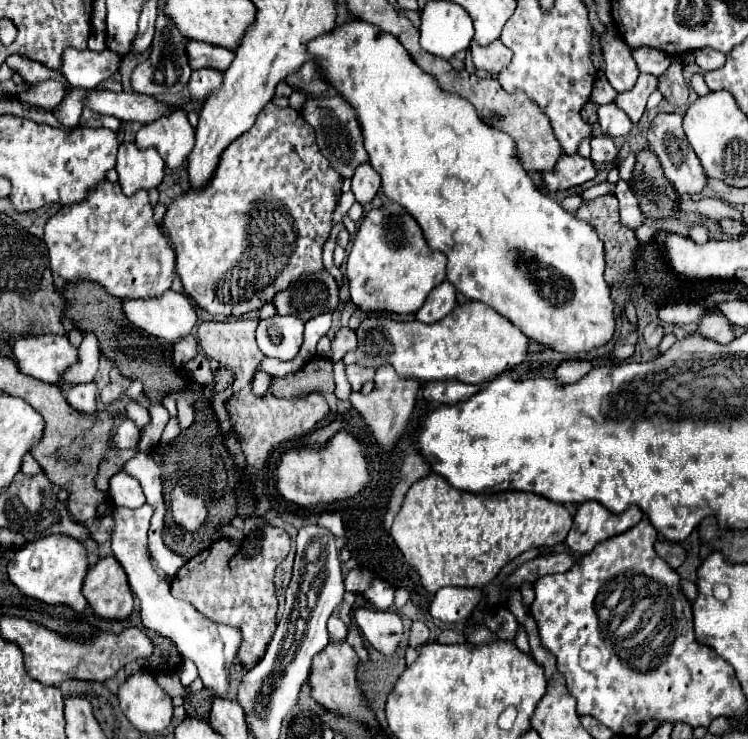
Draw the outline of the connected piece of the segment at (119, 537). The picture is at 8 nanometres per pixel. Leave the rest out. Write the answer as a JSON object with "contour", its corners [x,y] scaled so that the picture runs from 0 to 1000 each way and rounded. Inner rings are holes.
{"contour":[[[194,682],[183,690],[154,687],[151,690],[154,720],[148,728],[151,750],[170,777],[175,798],[189,812],[191,847],[229,863],[237,871],[239,885],[247,890],[255,890],[263,899],[266,915],[269,915],[274,931],[282,934],[287,942],[301,945],[301,939],[306,934],[309,901],[311,901],[314,885],[317,885],[322,861],[314,850],[301,847],[301,844],[290,844],[290,842],[279,842],[255,817],[229,806],[226,788],[221,782],[213,782],[213,777],[202,760],[199,742],[197,742],[197,717],[199,717],[199,704],[205,696],[207,696],[207,687],[202,682]]]}

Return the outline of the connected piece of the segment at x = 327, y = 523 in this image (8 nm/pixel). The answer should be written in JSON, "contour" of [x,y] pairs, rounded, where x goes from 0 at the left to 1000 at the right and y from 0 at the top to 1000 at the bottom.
{"contour":[[[437,693],[437,696],[426,698],[424,709],[426,709],[426,712],[434,712],[437,717],[443,717],[448,725],[456,725],[456,723],[461,720],[459,701],[456,701],[456,696],[451,696],[451,693]]]}

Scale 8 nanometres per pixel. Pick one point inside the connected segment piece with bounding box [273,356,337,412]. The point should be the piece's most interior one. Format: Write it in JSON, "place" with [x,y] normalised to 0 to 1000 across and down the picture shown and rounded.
{"place":[424,507]}

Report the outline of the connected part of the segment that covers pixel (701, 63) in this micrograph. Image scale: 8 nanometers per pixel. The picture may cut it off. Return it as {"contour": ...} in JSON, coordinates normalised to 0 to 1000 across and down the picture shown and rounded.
{"contour":[[[951,65],[932,68],[932,70],[929,70],[929,78],[932,78],[932,89],[934,89],[940,97],[961,95],[961,92],[969,87],[969,73],[964,73],[964,70],[959,70],[959,68],[951,68]]]}

